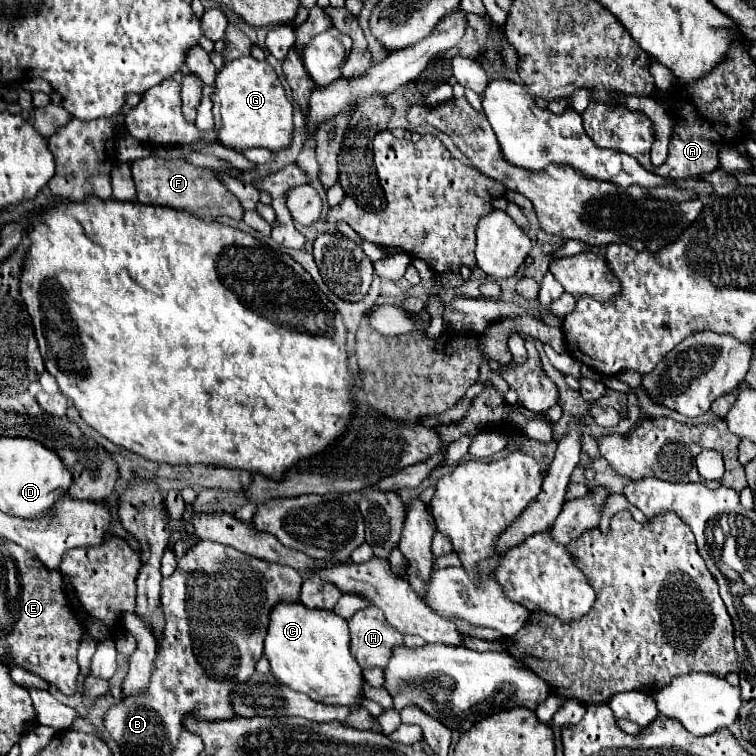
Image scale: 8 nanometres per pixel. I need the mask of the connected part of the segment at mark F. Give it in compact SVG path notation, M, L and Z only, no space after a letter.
M156 157L138 159L132 163L132 179L136 183L136 195L140 203L156 203L156 205L168 205L174 209L186 209L200 217L212 215L212 217L230 217L234 221L242 219L242 205L208 169L196 167L188 161L174 159L164 161Z

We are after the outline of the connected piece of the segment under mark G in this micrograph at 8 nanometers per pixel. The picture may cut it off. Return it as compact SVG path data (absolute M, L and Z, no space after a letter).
M254 57L234 59L216 73L214 85L214 131L222 145L236 151L252 147L280 151L288 147L292 139L292 103L288 101L276 71L266 61L256 61Z

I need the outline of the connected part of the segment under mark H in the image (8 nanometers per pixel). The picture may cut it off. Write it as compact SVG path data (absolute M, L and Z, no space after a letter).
M366 607L348 619L350 651L362 669L386 669L394 647L404 645L404 637L386 621L384 613Z

